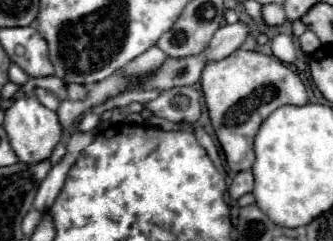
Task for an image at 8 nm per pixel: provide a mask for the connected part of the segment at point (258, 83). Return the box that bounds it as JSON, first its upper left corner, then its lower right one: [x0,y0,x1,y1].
[201,48,309,172]

